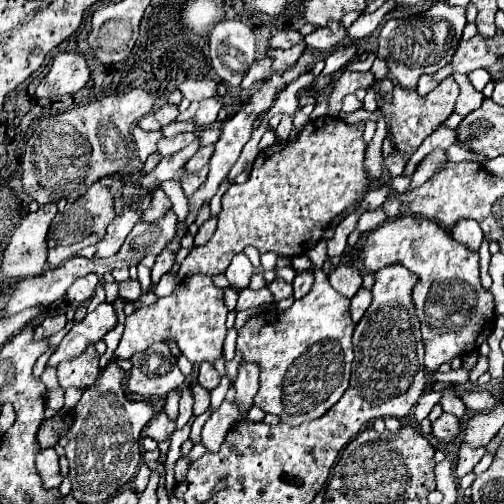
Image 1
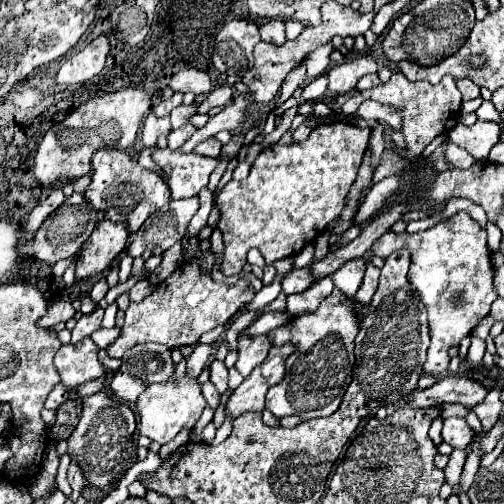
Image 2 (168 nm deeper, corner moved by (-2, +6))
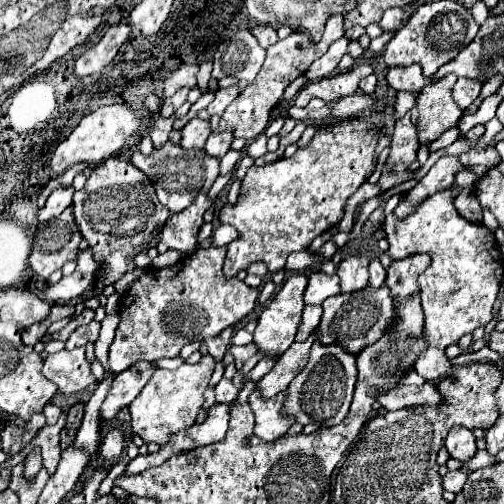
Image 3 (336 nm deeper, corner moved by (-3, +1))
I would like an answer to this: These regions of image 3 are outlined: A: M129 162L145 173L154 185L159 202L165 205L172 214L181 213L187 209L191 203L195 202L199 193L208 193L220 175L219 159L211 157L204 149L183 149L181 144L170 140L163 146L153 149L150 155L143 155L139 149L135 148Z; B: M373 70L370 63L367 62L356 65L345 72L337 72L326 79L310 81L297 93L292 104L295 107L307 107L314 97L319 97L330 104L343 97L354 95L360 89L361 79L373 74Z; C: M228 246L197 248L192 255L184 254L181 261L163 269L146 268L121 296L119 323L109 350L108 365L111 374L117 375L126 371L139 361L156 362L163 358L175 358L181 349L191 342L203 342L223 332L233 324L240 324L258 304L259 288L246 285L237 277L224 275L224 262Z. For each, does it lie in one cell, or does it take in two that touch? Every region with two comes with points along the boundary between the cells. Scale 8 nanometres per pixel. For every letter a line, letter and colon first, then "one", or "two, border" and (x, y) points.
A: one
B: one
C: one

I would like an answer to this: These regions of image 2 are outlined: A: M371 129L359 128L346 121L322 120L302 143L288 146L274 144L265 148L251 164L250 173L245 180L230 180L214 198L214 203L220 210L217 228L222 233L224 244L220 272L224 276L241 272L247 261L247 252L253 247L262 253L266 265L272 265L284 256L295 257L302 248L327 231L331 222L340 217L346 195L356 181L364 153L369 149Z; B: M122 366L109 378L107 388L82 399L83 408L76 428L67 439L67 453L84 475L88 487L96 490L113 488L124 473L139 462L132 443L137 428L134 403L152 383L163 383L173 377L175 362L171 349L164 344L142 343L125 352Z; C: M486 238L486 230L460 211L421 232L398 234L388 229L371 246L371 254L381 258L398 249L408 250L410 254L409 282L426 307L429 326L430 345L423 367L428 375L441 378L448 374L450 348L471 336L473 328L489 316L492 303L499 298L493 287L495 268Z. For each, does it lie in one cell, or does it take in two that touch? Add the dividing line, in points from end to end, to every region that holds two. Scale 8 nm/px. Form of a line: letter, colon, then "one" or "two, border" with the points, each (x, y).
A: one
B: two, border (107, 389), (124, 402), (128, 402), (133, 406)
C: one

